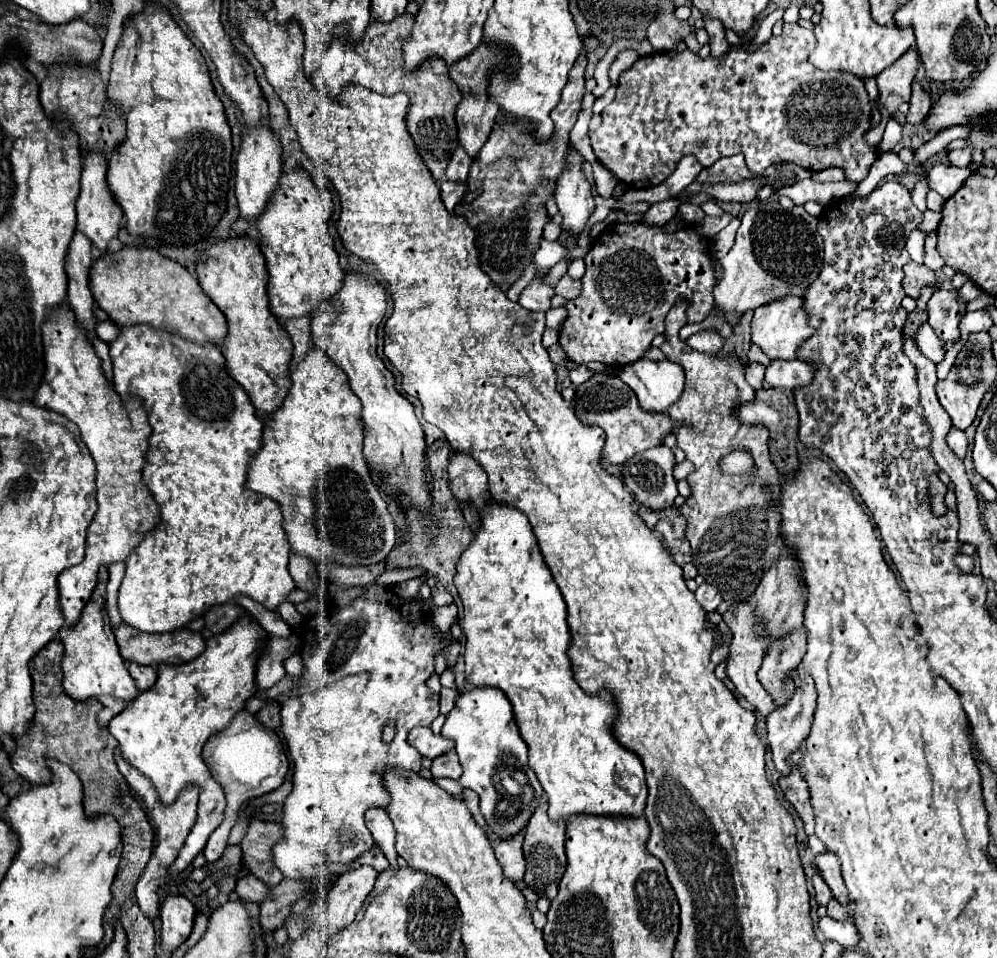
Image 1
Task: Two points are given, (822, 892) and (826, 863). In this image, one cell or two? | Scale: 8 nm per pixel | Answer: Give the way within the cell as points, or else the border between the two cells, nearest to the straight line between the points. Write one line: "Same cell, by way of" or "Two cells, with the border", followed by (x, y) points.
Two cells, with the border (817, 870), (821, 872), (823, 879), (828, 883), (828, 886), (831, 888), (833, 898)

